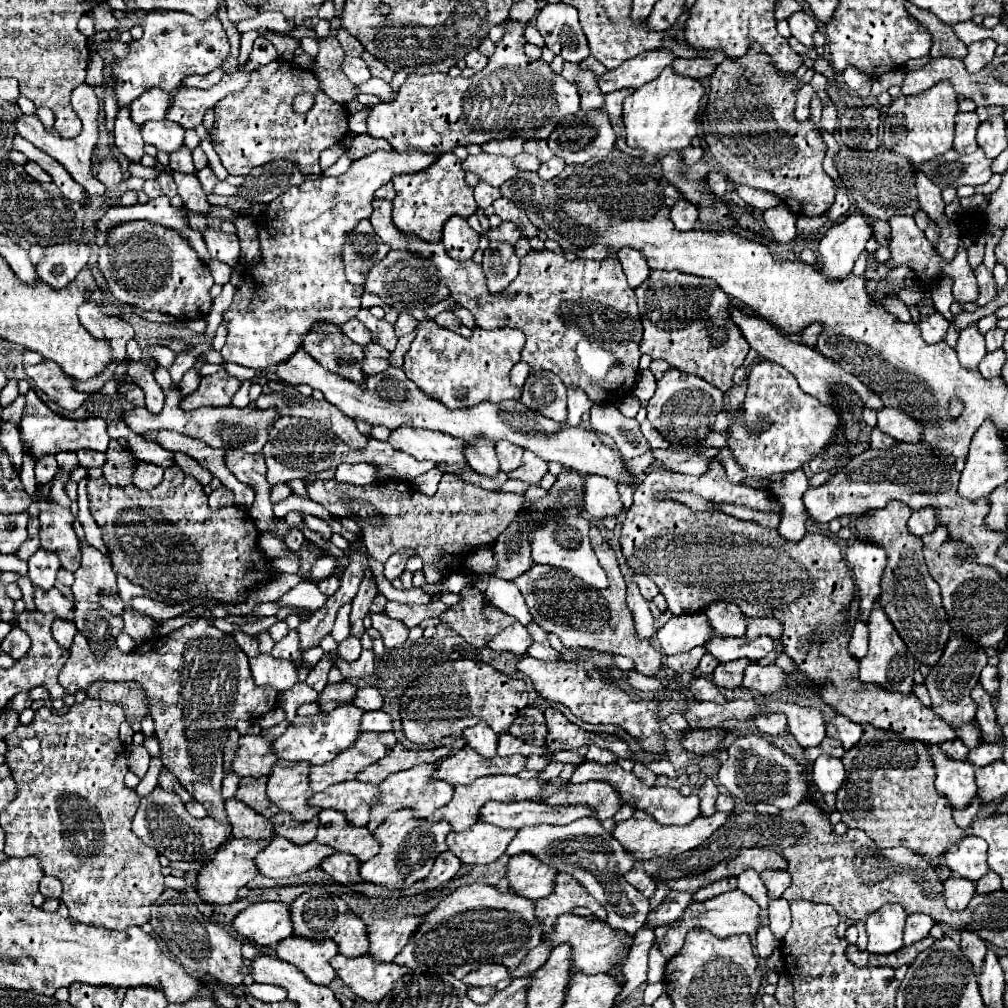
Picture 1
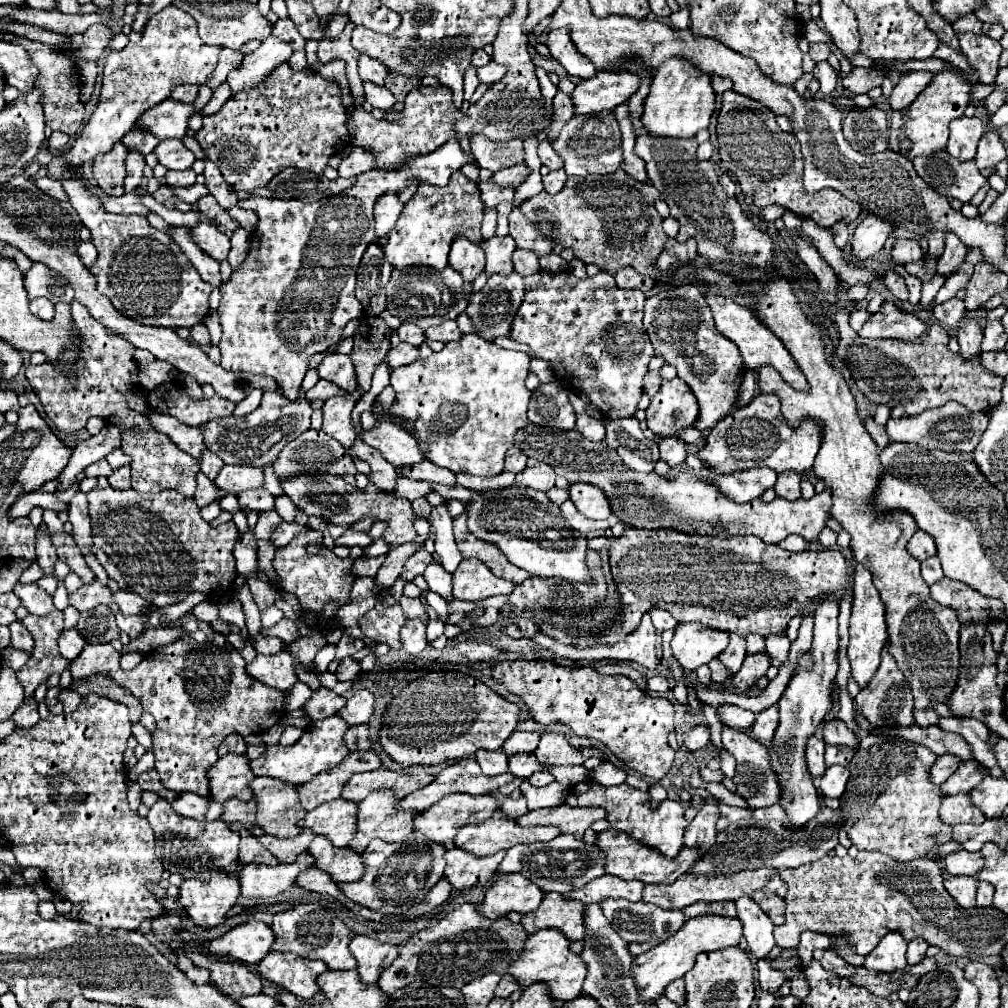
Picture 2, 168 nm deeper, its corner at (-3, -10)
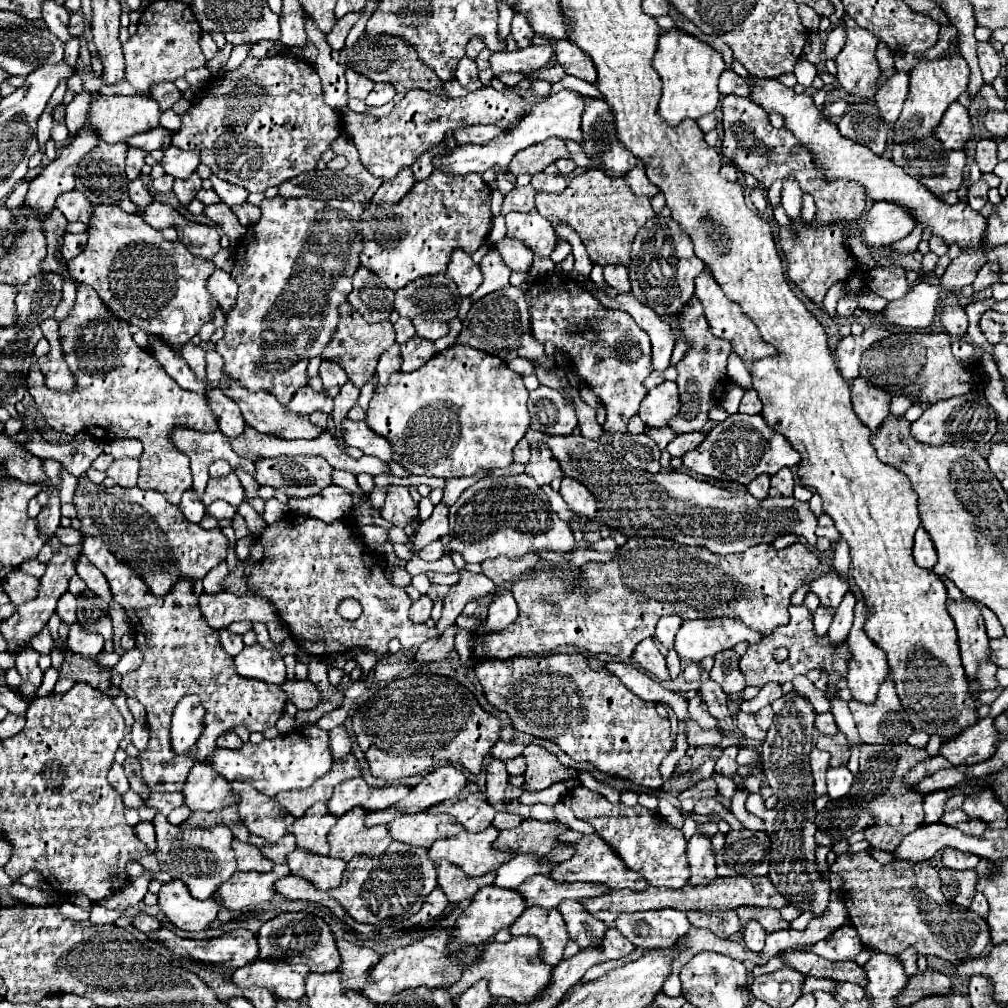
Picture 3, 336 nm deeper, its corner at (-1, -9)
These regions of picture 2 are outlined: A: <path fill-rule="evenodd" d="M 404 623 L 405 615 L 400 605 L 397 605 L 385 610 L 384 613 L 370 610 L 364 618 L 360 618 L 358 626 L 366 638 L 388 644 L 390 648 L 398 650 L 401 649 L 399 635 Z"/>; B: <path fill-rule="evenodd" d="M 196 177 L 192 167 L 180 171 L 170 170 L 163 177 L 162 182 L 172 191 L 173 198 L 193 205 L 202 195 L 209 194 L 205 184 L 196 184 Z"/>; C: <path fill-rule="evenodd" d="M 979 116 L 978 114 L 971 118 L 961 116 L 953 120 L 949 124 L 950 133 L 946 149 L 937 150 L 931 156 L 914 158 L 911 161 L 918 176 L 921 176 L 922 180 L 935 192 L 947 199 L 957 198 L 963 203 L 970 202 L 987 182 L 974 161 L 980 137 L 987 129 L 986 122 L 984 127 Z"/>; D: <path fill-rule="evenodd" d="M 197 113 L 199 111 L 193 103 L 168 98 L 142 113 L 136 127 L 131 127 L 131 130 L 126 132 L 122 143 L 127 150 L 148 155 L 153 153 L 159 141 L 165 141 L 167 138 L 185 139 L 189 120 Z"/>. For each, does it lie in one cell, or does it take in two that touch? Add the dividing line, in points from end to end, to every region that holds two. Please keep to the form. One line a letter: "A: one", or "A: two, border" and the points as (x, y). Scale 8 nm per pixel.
A: one
B: two, border (195, 183), (186, 186), (168, 186)
C: two, border (945, 151), (959, 161), (973, 159)
D: two, border (135, 127), (143, 128), (159, 140)

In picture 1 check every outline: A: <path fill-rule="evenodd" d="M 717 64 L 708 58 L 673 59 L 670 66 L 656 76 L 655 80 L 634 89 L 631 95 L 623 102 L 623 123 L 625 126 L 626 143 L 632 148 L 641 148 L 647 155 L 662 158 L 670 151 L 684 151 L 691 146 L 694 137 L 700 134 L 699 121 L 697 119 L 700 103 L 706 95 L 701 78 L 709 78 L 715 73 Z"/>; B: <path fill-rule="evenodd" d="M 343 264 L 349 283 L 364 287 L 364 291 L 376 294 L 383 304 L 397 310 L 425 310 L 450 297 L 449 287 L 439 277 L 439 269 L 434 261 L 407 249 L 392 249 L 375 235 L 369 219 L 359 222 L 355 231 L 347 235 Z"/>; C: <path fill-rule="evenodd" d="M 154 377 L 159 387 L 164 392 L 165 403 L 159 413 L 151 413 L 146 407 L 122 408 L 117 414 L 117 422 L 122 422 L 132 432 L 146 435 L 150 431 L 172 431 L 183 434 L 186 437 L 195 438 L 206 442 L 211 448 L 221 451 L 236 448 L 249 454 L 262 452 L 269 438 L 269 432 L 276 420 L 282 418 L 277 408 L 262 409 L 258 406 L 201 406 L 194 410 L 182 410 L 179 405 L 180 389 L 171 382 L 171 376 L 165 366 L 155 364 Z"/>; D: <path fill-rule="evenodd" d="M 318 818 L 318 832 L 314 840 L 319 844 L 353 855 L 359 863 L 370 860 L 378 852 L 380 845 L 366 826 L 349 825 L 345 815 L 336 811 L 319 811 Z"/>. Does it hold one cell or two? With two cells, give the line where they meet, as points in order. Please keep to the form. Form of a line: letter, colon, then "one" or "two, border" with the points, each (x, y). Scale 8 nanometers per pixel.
A: two, border (672, 65), (679, 73), (700, 80)
B: two, border (391, 248), (369, 271), (363, 284), (364, 286)
C: one
D: one

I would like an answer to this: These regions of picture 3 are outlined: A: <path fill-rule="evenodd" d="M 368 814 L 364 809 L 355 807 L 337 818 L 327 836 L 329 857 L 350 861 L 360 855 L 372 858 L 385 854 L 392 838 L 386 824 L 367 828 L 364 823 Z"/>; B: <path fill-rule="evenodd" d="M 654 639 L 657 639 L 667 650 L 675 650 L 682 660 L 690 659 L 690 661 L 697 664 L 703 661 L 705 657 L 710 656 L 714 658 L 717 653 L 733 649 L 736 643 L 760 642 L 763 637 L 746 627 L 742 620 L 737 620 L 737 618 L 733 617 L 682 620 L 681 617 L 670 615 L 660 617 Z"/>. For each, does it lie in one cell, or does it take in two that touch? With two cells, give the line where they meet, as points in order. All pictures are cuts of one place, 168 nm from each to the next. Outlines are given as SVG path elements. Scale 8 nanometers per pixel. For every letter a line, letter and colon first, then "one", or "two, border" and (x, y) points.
A: one
B: two, border (683, 620), (674, 637), (673, 649)

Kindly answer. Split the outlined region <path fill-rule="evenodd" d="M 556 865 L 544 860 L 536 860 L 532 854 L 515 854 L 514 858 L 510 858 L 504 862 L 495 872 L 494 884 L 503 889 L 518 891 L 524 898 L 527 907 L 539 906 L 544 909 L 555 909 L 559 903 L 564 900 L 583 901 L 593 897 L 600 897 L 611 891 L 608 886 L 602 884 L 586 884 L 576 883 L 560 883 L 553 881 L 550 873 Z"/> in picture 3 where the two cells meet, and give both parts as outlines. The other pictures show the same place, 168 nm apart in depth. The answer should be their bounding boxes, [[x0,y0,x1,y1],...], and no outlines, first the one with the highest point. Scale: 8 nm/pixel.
[[494,854,555,890],[516,874,611,909]]

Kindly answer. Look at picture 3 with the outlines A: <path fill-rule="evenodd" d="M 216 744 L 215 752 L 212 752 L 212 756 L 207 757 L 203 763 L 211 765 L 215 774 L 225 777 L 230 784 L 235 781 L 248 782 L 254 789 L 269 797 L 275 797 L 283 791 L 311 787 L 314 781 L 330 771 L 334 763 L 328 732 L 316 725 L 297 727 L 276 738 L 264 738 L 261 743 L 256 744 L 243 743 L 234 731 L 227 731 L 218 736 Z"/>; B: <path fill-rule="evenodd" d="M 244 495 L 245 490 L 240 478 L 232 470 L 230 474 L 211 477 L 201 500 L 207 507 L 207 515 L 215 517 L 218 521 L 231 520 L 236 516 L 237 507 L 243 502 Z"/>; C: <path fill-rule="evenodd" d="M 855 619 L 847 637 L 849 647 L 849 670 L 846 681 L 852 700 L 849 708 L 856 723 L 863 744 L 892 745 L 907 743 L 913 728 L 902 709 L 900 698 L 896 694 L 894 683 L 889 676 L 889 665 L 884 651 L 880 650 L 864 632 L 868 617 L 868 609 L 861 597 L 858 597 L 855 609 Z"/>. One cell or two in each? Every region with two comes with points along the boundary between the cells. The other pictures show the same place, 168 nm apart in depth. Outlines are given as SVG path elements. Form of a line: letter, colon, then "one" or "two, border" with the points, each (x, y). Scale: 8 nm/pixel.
A: two, border (244, 743), (239, 748), (217, 746)
B: two, border (207, 508), (217, 499), (226, 500), (236, 508)
C: two, border (888, 675), (879, 686), (874, 702), (866, 704), (858, 700), (852, 700)

